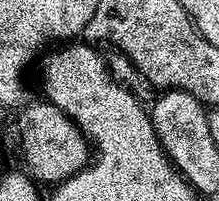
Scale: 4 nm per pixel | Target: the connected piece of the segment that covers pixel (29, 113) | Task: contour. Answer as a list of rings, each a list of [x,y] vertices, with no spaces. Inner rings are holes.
[[[30,102],[16,112],[17,143],[21,146],[21,159],[26,167],[24,170],[38,184],[56,185],[89,166],[91,144],[71,117],[64,115],[54,103],[40,102]]]

